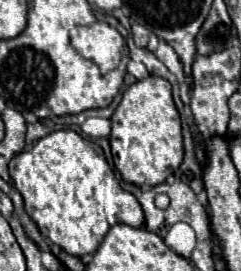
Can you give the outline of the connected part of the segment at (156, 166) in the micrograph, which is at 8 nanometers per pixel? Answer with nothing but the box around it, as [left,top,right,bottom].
[110,76,184,186]

